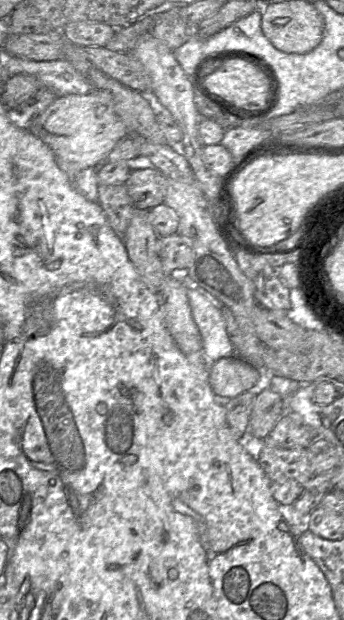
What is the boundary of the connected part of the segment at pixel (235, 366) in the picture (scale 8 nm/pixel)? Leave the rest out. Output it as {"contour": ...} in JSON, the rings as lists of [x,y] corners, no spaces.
{"contour":[[[237,355],[209,363],[209,381],[219,396],[234,398],[249,391],[258,379],[258,370]]]}

